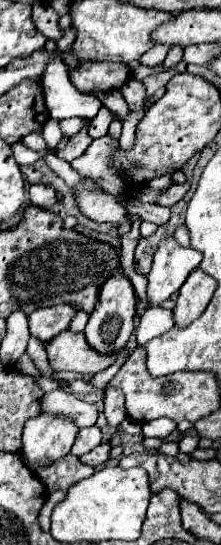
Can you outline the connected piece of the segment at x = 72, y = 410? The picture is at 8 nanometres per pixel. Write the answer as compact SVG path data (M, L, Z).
M65 390L45 392L41 396L41 400L39 400L39 406L41 406L43 414L65 416L73 424L77 424L77 428L91 426L97 420L97 408L95 408L95 404L87 404L87 402L79 400L75 394L65 392Z

